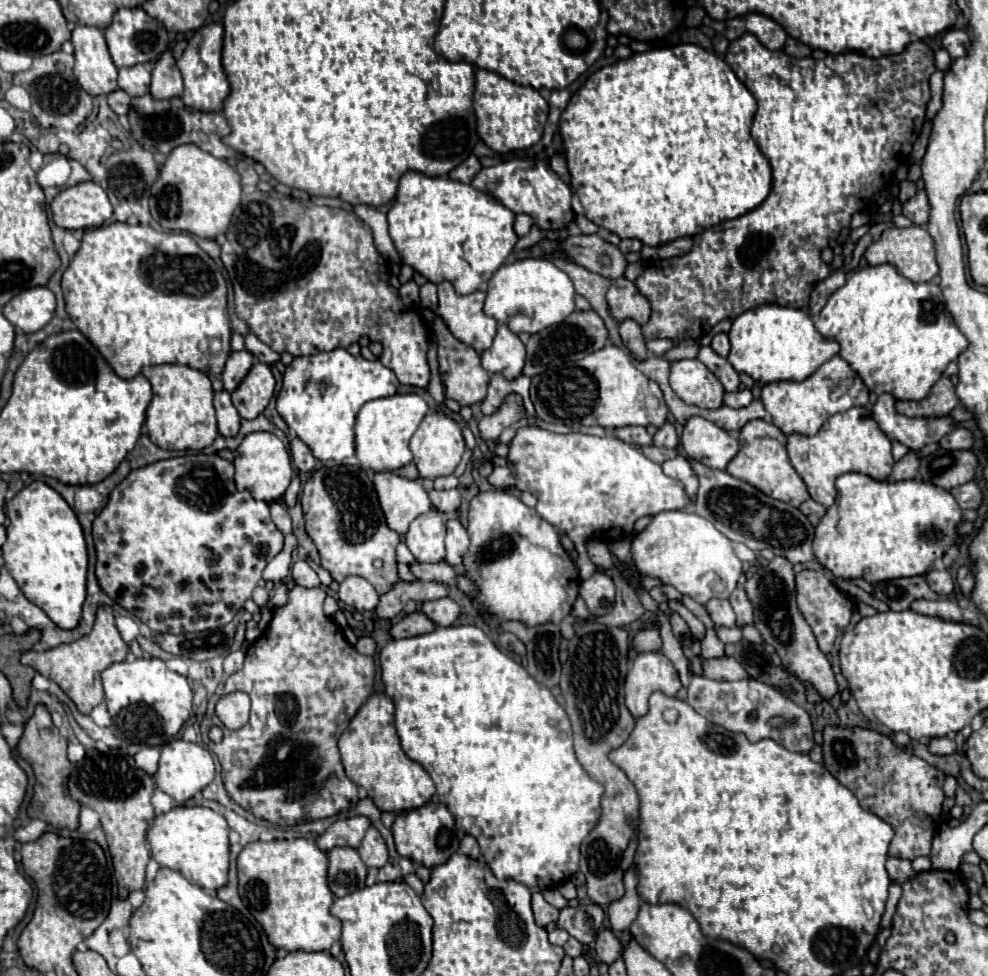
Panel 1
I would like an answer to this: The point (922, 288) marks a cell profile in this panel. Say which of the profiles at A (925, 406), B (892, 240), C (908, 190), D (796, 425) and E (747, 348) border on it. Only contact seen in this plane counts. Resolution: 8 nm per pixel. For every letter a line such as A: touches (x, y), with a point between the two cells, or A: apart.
A: touches (923, 397)
B: touches (900, 272)
C: apart
D: touches (854, 371)
E: touches (826, 336)

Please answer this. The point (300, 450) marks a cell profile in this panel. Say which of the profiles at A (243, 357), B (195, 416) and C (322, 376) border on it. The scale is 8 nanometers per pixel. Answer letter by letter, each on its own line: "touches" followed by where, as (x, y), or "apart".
A: apart
B: apart
C: touches (306, 445)

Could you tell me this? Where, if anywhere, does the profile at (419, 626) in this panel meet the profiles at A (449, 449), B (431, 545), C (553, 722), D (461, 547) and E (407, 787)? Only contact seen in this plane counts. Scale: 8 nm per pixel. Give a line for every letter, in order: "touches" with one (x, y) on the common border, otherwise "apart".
A: apart
B: apart
C: touches (415, 635)
D: apart
E: apart

